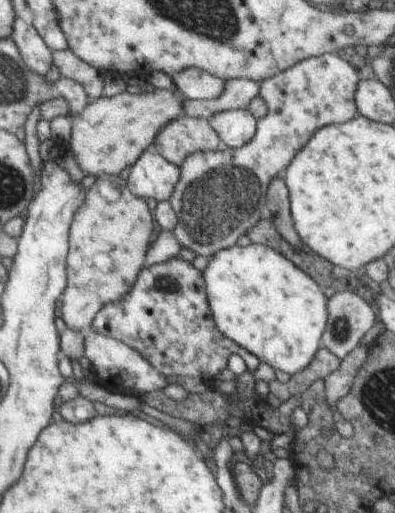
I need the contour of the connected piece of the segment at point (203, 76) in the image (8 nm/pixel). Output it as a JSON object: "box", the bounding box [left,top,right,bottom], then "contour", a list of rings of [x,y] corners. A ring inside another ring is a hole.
{"box":[170,69,225,100],"contour":[[[196,69],[182,70],[176,76],[170,76],[176,88],[188,100],[212,100],[218,98],[225,86],[224,80]]]}

